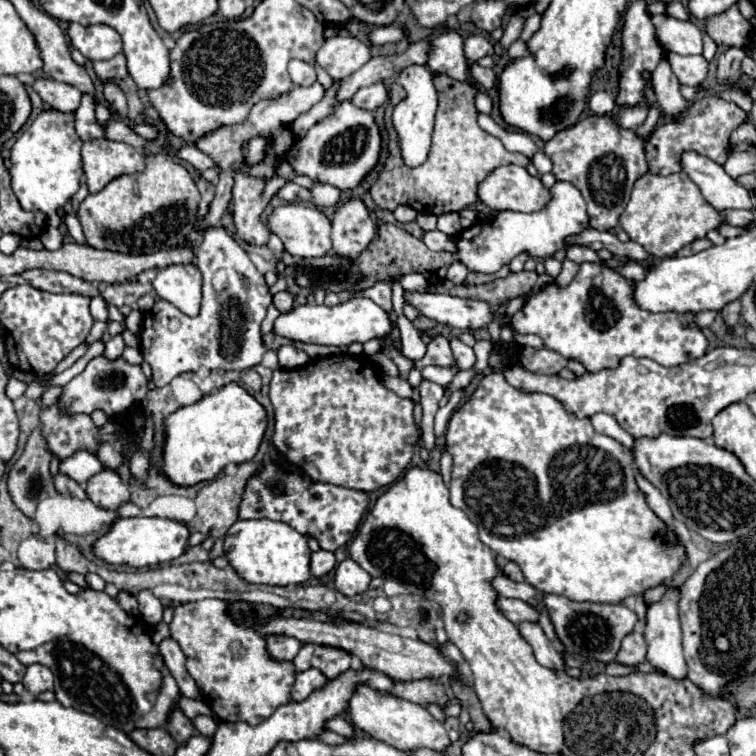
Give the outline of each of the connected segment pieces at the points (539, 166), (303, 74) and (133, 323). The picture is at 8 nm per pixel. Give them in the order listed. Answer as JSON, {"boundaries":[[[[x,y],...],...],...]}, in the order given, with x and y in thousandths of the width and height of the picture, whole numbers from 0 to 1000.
{"boundaries":[[[[712,198],[712,201],[704,206],[704,217],[706,217],[706,222],[709,222],[714,230],[725,230],[725,228],[730,225],[730,214],[728,214],[728,209],[725,209],[717,198]]],[[[386,79],[381,87],[384,103],[392,114],[413,114],[418,108],[418,93],[415,87],[399,82],[399,79]]],[[[177,407],[177,410],[167,418],[167,434],[172,434],[177,442],[185,442],[185,431],[188,431],[188,415]]]]}

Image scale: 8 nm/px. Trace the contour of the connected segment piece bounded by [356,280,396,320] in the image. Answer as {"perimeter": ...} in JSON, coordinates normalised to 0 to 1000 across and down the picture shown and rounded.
{"perimeter":[[[513,370],[513,373],[500,373],[500,376],[495,376],[492,381],[476,386],[476,389],[471,389],[471,392],[487,392],[487,394],[492,394],[500,405],[505,405],[508,410],[516,413],[516,421],[519,421],[519,423],[524,423],[524,415],[521,415],[521,410],[519,410],[519,370]]]}

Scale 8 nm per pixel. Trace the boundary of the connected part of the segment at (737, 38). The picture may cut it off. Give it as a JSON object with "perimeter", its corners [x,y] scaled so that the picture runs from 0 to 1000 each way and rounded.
{"perimeter":[[[974,8],[963,11],[955,19],[939,21],[934,26],[934,45],[950,58],[950,61],[974,61],[984,63],[995,53],[995,34],[981,24]]]}

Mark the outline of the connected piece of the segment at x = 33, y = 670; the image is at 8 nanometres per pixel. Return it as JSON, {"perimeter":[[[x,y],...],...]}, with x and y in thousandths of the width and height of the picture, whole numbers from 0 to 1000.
{"perimeter":[[[42,878],[42,881],[37,881],[37,889],[34,889],[29,905],[32,905],[32,910],[37,915],[42,915],[45,921],[50,921],[53,915],[71,913],[71,894],[69,894],[69,889],[66,889],[63,881]]]}

